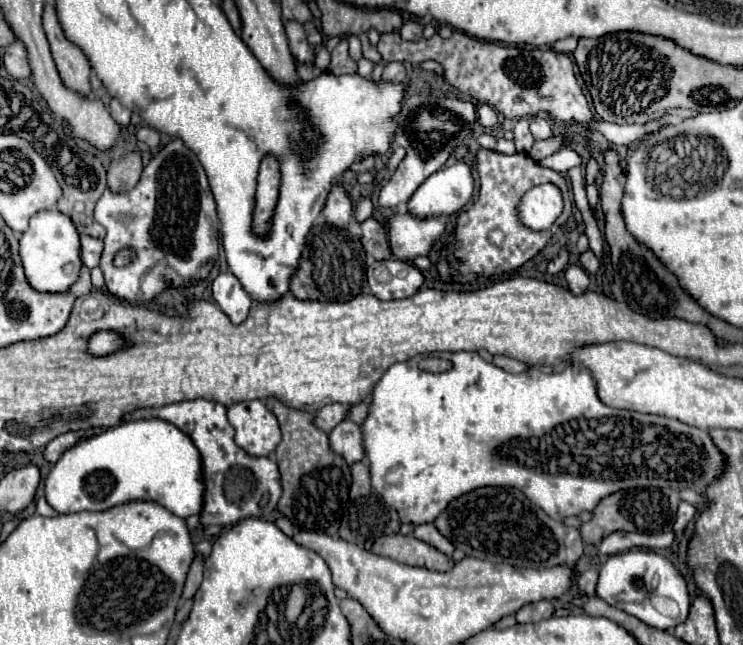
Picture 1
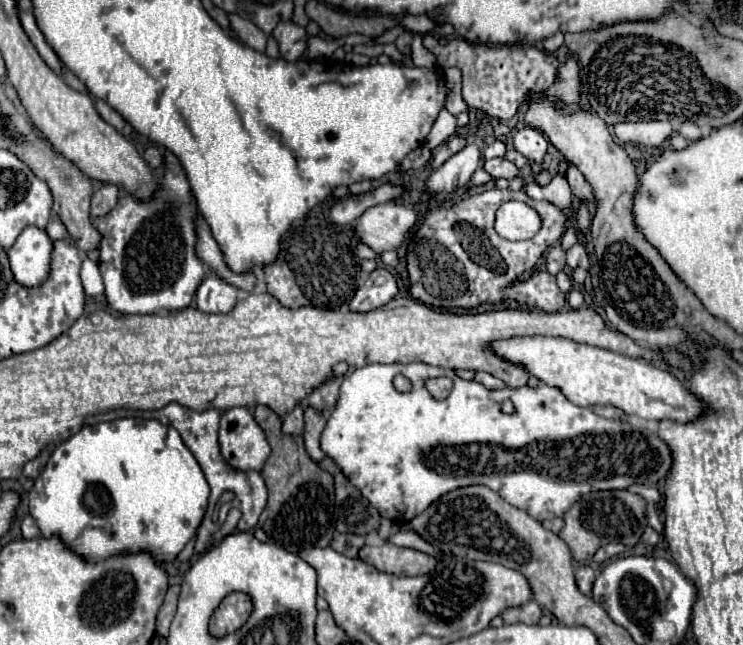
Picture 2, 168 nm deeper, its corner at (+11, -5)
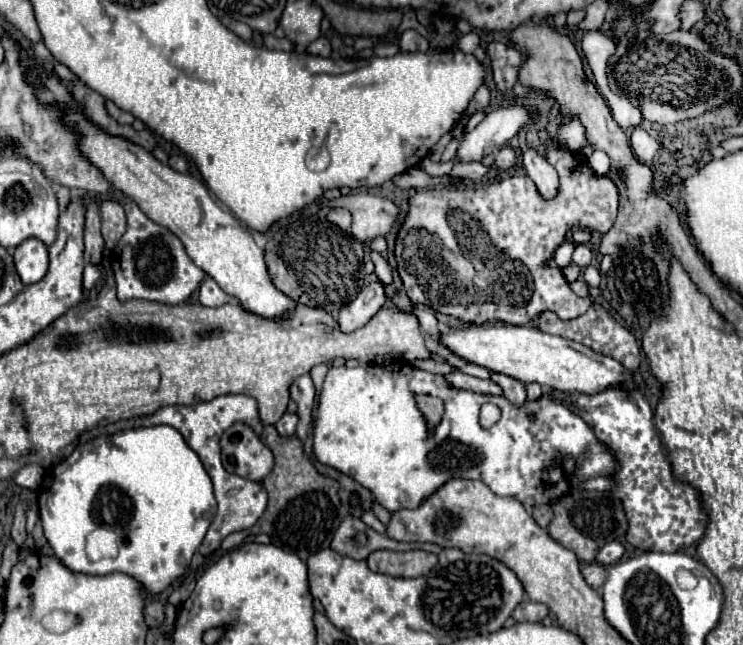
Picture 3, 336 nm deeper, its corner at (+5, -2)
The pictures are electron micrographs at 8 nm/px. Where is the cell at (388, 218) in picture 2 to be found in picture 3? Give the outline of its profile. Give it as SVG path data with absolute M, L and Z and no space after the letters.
M345 195L331 201L333 207L345 207L353 215L353 237L361 243L371 243L375 237L385 237L397 217L399 207L379 195Z

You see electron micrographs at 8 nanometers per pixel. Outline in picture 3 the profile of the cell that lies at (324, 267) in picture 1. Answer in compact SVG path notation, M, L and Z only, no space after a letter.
M299 211L281 219L269 233L265 263L273 285L305 307L321 307L339 313L359 293L361 261L353 249L353 237L325 219L325 211Z

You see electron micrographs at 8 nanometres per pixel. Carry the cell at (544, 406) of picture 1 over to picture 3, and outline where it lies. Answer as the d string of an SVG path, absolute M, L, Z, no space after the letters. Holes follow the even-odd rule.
M395 363L391 367L359 365L353 369L331 367L321 389L321 401L313 421L313 453L317 461L347 473L367 487L373 493L373 499L391 513L399 509L417 509L449 479L479 479L495 495L515 497L531 513L533 507L553 505L573 491L573 479L561 461L575 461L575 479L579 483L599 475L609 477L619 467L611 449L595 439L593 427L573 413L567 403L553 399L549 393L543 393L535 401L527 399L523 405L515 407L503 395L483 395L469 389L457 389L443 375L421 371L409 363ZM413 393L429 393L443 399L445 413L433 431L429 431L429 423L419 411ZM485 401L491 401L501 409L501 419L489 429L479 425L479 407ZM529 413L535 415L533 421L529 419Z

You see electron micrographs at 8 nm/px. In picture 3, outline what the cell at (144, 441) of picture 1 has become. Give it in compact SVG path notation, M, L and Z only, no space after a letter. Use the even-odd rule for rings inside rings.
M169 425L123 429L119 433L99 435L91 439L89 445L81 443L67 459L47 471L37 497L45 537L55 557L65 567L87 575L107 575L121 571L139 579L143 583L143 589L151 595L161 593L167 585L185 573L215 515L211 477L207 477L203 463L183 441L183 435ZM97 527L111 527L117 531L117 557L105 557L99 561L89 559L85 543L87 535Z

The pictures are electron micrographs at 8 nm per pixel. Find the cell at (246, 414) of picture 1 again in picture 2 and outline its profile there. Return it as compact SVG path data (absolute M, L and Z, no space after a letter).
M247 408L223 412L219 426L219 448L233 470L261 470L269 458L269 444Z

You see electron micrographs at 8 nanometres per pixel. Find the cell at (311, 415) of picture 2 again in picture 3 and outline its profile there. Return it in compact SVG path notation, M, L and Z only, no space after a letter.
M301 375L293 381L291 399L295 399L299 405L299 409L297 409L297 415L299 415L297 437L305 439L311 429L311 423L313 423L313 407L315 407L315 387L313 387L313 381L309 375Z

